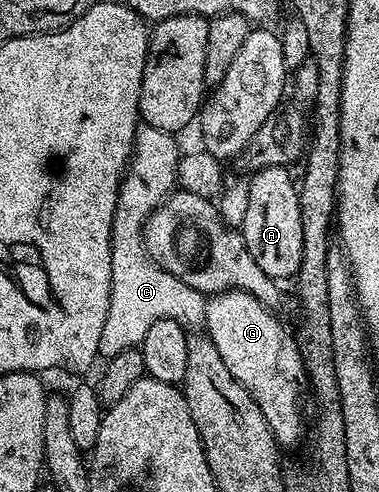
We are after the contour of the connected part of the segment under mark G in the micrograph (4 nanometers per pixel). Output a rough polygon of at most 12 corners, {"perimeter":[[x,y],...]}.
{"perimeter":[[243,291],[205,302],[204,331],[275,441],[302,435],[295,336]]}

